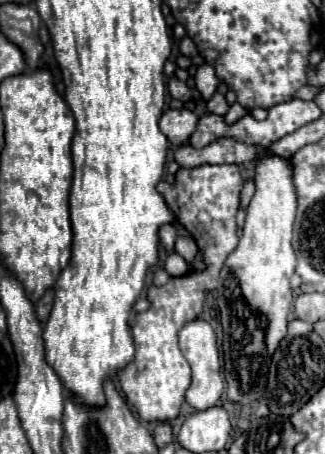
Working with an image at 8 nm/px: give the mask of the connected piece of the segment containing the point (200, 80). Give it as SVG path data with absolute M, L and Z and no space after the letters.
M209 63L199 65L195 73L195 87L199 89L201 97L211 99L213 93L217 91L217 85L219 85L219 77L215 75L215 69Z

